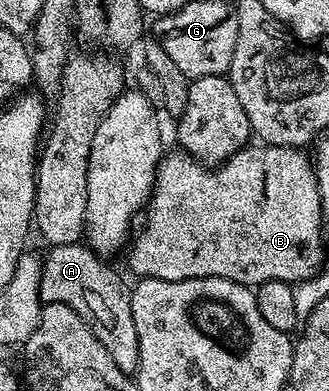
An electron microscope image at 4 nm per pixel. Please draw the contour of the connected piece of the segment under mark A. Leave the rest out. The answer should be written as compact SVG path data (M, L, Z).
M85 243L56 244L49 251L50 253L47 256L45 254L41 261L40 300L47 304L63 304L76 310L76 314L80 314L80 318L84 318L84 322L90 327L92 334L96 334L96 338L100 338L100 346L104 346L104 350L108 350L108 354L112 354L112 362L116 362L116 366L120 366L120 370L127 374L137 373L140 362L140 338L136 338L136 322L132 319L131 285L125 284L121 274L116 269L109 268L106 265L107 261Z

